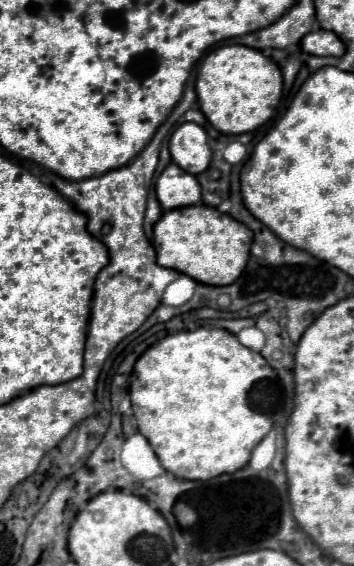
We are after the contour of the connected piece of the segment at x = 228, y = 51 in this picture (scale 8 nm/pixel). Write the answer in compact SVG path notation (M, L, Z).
M230 44L212 50L200 64L196 78L196 96L208 122L222 134L252 132L268 122L280 102L282 72L278 64L260 50Z

